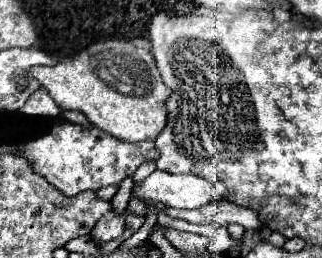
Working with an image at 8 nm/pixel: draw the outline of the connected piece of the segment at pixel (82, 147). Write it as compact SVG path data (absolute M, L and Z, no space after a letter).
M53 121L49 133L27 141L19 153L33 163L33 169L37 173L41 173L51 185L55 185L69 197L87 189L97 191L101 187L107 187L107 183L119 185L127 175L133 175L143 161L159 157L153 141L129 143L103 133L97 127L81 127L67 121Z

